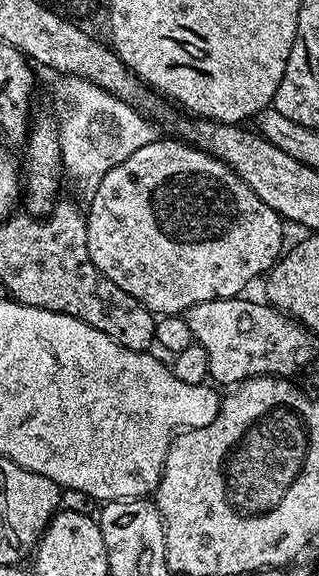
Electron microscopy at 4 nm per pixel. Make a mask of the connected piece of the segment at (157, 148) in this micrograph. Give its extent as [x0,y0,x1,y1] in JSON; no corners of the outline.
[86,140,285,316]

